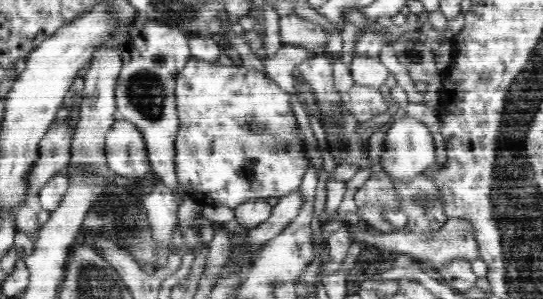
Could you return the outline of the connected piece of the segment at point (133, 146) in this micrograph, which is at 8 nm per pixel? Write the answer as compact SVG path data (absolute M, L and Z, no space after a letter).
M117 120L106 134L106 161L115 176L143 179L151 174L143 134L125 120Z

